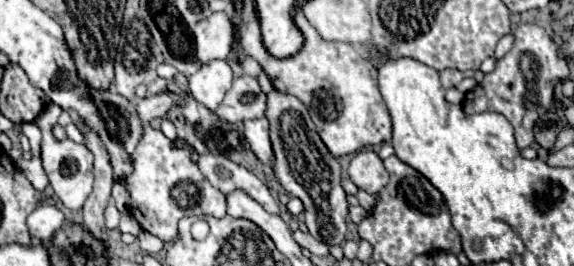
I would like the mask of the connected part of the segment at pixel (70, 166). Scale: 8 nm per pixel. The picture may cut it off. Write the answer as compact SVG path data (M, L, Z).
M50 103L46 107L46 113L42 113L42 117L38 117L38 121L36 121L42 129L42 165L44 165L44 171L50 179L54 193L62 201L62 205L72 211L78 211L78 209L82 209L84 201L92 193L92 183L94 183L92 157L90 157L90 151L86 145L78 145L70 139L68 141L54 141L54 137L50 137L50 125L54 125L54 113L62 113L62 109L58 105Z

